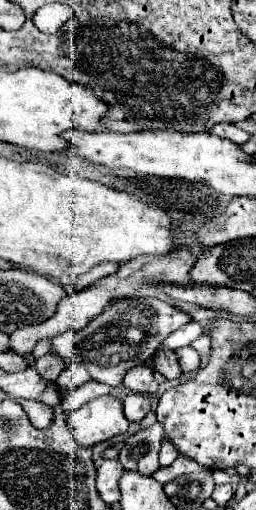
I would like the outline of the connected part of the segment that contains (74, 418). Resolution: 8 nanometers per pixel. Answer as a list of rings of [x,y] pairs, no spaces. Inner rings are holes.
[[[105,394],[89,400],[79,410],[73,410],[67,416],[67,426],[79,444],[93,446],[101,440],[125,434],[129,420],[123,414],[123,402],[111,394]]]

